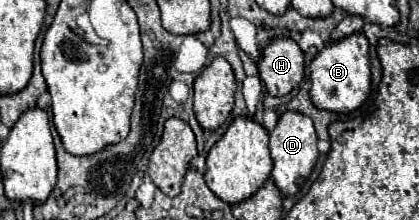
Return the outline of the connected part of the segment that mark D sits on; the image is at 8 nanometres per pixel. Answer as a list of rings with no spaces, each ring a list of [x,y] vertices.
[[[287,111],[279,117],[277,127],[271,131],[271,141],[269,141],[269,149],[271,149],[271,159],[273,159],[273,171],[271,171],[271,179],[275,181],[275,185],[287,193],[287,195],[295,195],[303,183],[303,179],[307,179],[313,171],[313,165],[319,157],[319,149],[317,149],[317,133],[313,127],[311,117],[299,113],[299,111]]]

